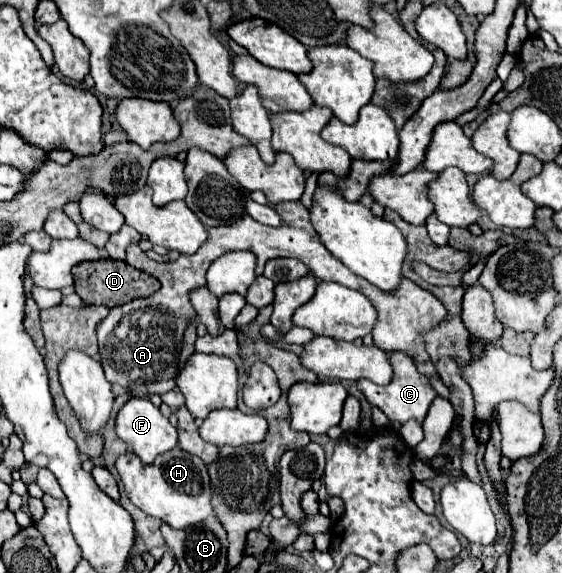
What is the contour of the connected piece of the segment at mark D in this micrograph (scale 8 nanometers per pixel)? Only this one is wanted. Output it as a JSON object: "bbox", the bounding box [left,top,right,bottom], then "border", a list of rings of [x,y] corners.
{"bbox":[72,259,160,307],"border":[[[98,259],[90,263],[80,263],[72,269],[72,277],[74,277],[76,293],[86,305],[116,307],[140,297],[150,297],[152,293],[160,289],[160,281],[156,277],[130,267],[126,261],[114,261],[114,259]]]}

